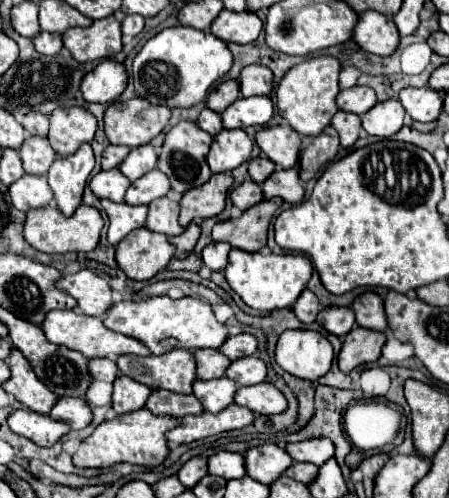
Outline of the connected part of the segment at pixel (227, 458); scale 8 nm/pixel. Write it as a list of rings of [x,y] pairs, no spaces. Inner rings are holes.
[[[217,452],[209,458],[209,474],[221,476],[225,480],[243,478],[247,474],[243,466],[243,454],[237,452]]]

